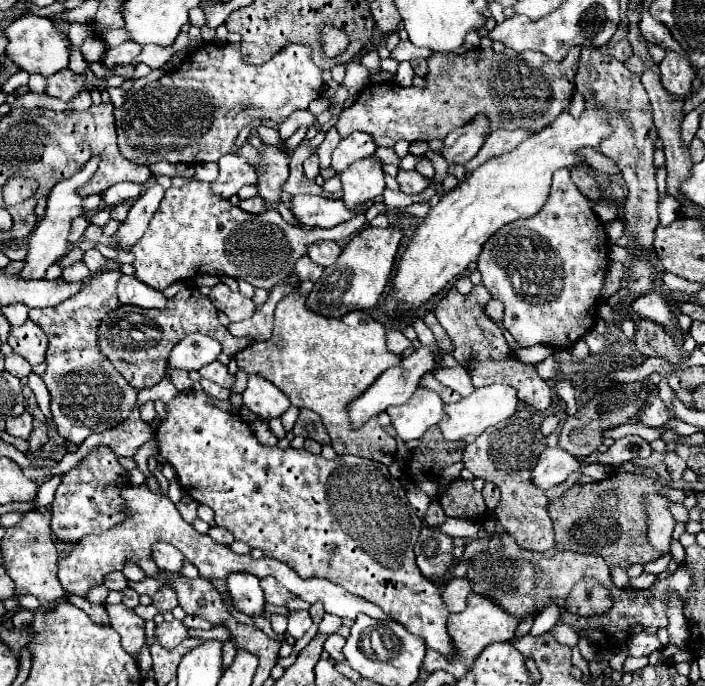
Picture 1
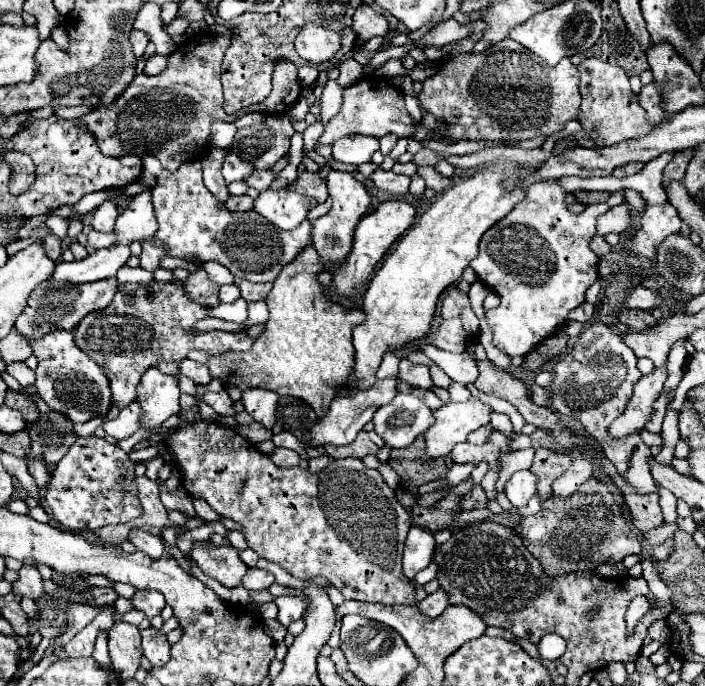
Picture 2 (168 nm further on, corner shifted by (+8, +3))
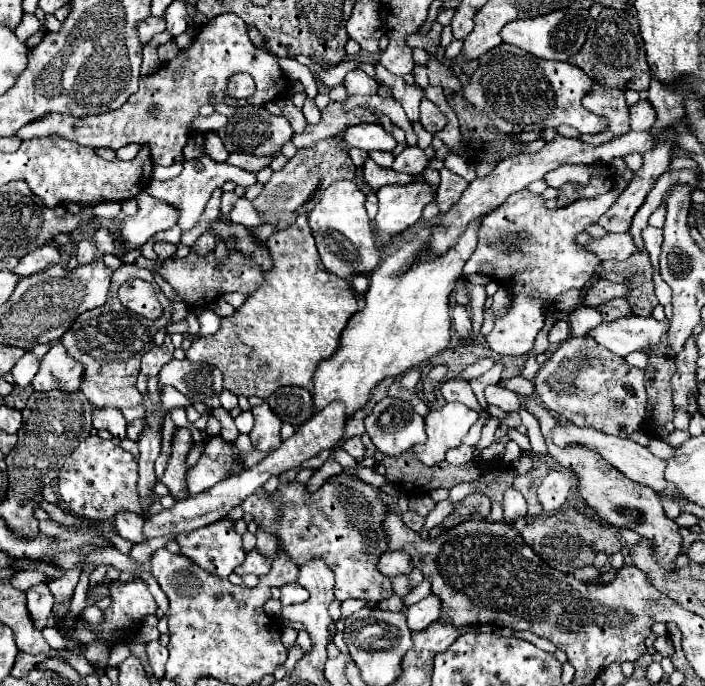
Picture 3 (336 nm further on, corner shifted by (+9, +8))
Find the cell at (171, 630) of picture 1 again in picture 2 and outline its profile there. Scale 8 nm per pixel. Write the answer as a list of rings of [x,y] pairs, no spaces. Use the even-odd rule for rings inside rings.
[[[156,627],[142,629],[140,633],[142,633],[142,651],[148,657],[148,661],[152,665],[166,665],[170,659],[170,647],[172,647],[166,635]]]

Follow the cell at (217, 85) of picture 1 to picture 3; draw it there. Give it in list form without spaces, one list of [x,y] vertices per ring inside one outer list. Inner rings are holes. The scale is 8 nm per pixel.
[[[221,14],[209,20],[199,34],[195,36],[189,50],[181,50],[181,54],[167,62],[159,72],[143,76],[139,80],[139,92],[133,94],[119,110],[87,116],[87,118],[73,118],[69,114],[47,114],[27,126],[23,126],[17,136],[21,140],[37,138],[37,136],[61,136],[73,140],[81,146],[91,148],[111,148],[119,150],[127,144],[149,144],[153,164],[171,166],[175,158],[183,160],[183,146],[189,138],[189,124],[193,118],[199,116],[199,108],[203,104],[229,104],[229,106],[243,106],[243,104],[267,104],[275,102],[277,98],[285,96],[289,90],[289,80],[281,72],[277,60],[255,48],[247,36],[246,23],[237,14]],[[235,74],[251,74],[255,80],[255,94],[245,100],[227,98],[227,82]]]

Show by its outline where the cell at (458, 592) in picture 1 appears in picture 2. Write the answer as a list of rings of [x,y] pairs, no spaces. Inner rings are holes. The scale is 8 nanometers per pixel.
[[[438,589],[438,591],[430,593],[424,601],[420,601],[420,603],[418,603],[418,609],[420,609],[424,615],[428,615],[428,617],[438,617],[438,615],[444,613],[444,609],[446,609],[448,605],[450,605],[450,603],[448,603],[448,595],[446,595],[442,589]]]

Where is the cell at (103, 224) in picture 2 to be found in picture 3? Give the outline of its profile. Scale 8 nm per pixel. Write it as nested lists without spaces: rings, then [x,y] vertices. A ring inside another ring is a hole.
[[[99,228],[95,234],[93,234],[93,242],[95,242],[95,248],[101,252],[101,254],[113,254],[115,252],[115,244],[109,236],[109,232],[105,228]]]

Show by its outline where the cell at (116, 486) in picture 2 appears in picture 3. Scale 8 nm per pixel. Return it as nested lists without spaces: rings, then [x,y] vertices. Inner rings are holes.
[[[91,434],[65,460],[59,472],[59,496],[61,506],[69,514],[81,516],[91,522],[107,522],[119,510],[141,514],[137,496],[137,462],[119,444]]]

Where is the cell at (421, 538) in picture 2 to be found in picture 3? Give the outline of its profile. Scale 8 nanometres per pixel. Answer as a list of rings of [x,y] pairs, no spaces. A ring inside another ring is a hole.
[[[403,550],[387,552],[387,554],[383,554],[383,558],[379,558],[379,572],[387,574],[389,578],[399,576],[399,574],[409,574],[411,570],[413,570],[411,558]]]

